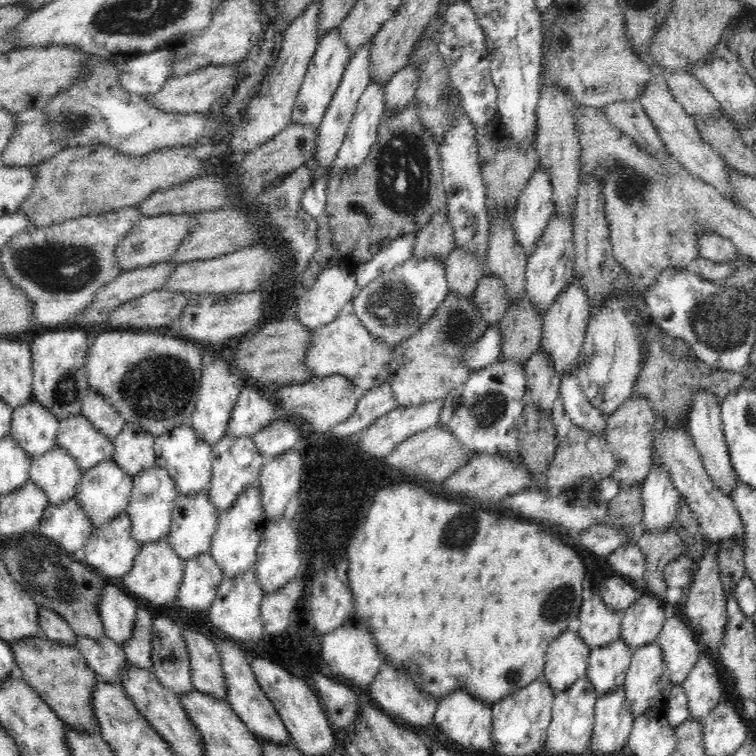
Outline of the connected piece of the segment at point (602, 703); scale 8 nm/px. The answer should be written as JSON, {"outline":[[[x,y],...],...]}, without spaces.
{"outline":[[[623,686],[599,695],[589,747],[600,754],[612,754],[624,748],[634,722],[632,708],[626,700]]]}

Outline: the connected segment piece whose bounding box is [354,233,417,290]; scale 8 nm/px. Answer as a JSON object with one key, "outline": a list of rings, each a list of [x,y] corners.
{"outline":[[[414,233],[403,235],[392,243],[383,246],[370,260],[359,264],[354,271],[357,276],[357,288],[366,288],[373,280],[376,280],[383,272],[392,270],[396,266],[410,260],[413,257]]]}

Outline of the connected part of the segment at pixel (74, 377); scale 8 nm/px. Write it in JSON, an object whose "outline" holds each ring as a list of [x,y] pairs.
{"outline":[[[82,330],[44,332],[44,334],[36,336],[36,340],[31,345],[32,398],[60,420],[81,414],[81,406],[89,390],[85,365],[89,348],[86,345],[86,333]]]}

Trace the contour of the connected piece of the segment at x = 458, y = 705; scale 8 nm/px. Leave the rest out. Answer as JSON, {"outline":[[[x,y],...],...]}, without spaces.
{"outline":[[[456,689],[438,700],[433,724],[438,728],[438,734],[446,736],[446,745],[457,752],[478,754],[492,751],[493,707],[464,690]]]}

